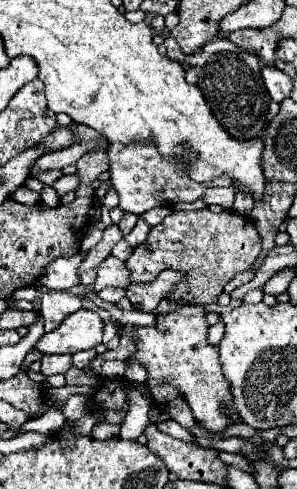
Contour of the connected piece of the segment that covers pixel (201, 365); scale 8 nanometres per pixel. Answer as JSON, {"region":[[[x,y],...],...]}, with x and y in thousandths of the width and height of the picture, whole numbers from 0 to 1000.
{"region":[[[623,624],[582,640],[529,644],[529,661],[515,669],[461,669],[461,722],[441,734],[495,751],[502,791],[542,783],[549,775],[569,779],[636,824],[657,857],[690,877],[737,885],[764,873],[764,857],[737,845],[737,820],[764,820],[764,828],[778,828],[778,845],[791,853],[785,865],[798,865],[805,853],[778,820],[764,775],[744,763],[737,714],[697,706],[697,673],[704,665],[670,624]]]}

